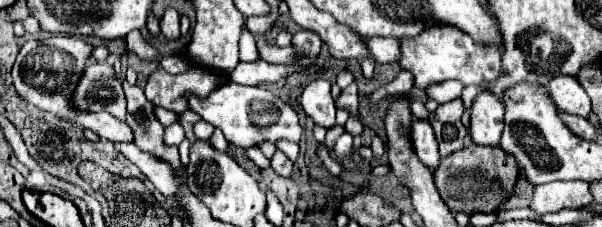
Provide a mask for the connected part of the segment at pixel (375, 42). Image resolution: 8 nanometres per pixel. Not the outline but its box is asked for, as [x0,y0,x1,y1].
[360,37,400,65]

